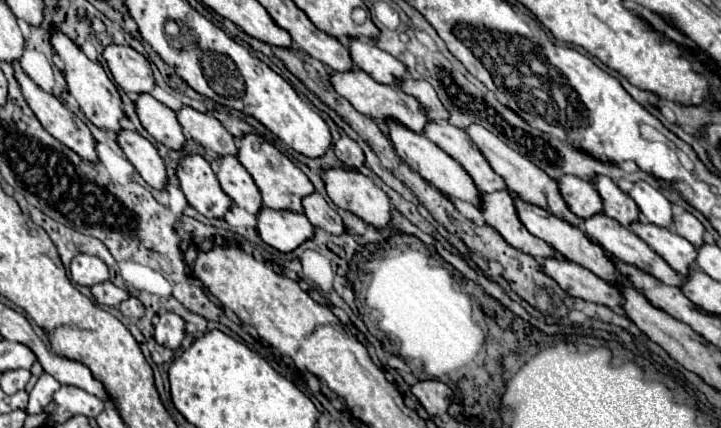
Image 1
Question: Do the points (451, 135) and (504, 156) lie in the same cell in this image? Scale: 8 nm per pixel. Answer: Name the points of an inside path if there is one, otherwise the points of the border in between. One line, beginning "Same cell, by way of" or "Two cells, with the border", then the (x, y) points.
Two cells, with the border (466, 129), (470, 139), (473, 140), (489, 161), (490, 167), (499, 176), (502, 176), (502, 179), (505, 179), (508, 189)

